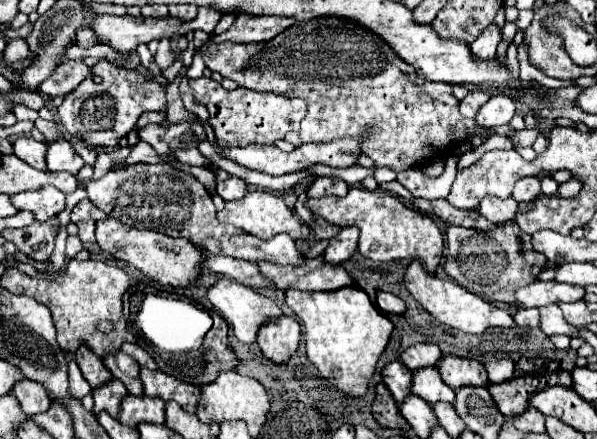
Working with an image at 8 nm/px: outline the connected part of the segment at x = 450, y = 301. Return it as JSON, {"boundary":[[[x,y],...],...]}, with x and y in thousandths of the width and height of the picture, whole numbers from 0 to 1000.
{"boundary":[[[693,592],[683,606],[680,629],[677,629],[677,647],[680,647],[683,665],[693,674],[693,683],[724,724],[730,724],[734,733],[740,733],[740,738],[747,738],[754,747],[764,747],[764,752],[774,752],[774,756],[784,756],[784,761],[807,761],[811,752],[831,747],[831,743],[838,743],[838,747],[858,747],[858,743],[864,743],[851,706],[824,697],[821,688],[814,688],[814,683],[801,679],[797,670],[777,661],[774,651],[767,651],[757,638],[737,638],[737,633],[730,633],[727,624],[714,620],[710,606],[700,592]]]}

